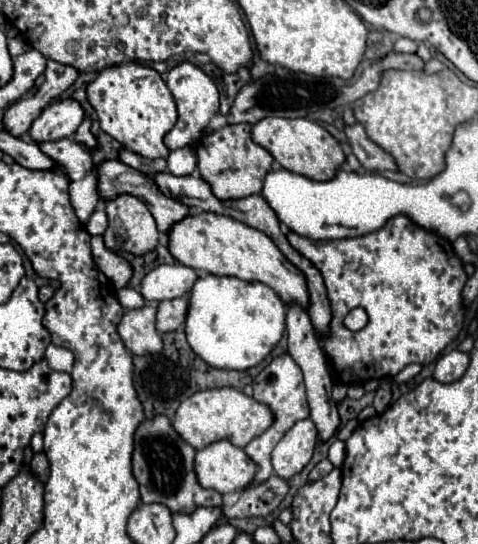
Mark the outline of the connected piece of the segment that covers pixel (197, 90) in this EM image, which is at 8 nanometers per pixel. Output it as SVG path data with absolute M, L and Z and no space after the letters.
M182 62L178 66L174 66L170 72L168 72L168 80L166 80L172 96L174 96L174 102L178 106L178 122L176 126L166 134L164 142L168 146L168 150L178 150L178 148L184 148L184 146L192 146L200 140L200 136L206 132L208 128L208 122L214 114L218 114L218 108L220 108L220 94L218 94L218 88L216 84L212 82L210 76L206 76L198 66L194 66L192 62Z

